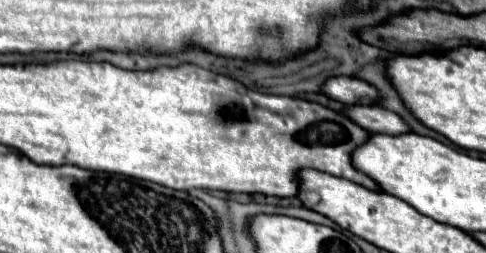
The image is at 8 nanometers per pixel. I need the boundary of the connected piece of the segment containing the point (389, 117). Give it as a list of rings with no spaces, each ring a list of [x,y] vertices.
[[[350,105],[342,113],[348,115],[348,119],[352,119],[354,123],[360,123],[364,131],[390,133],[390,135],[400,135],[410,131],[408,125],[396,113],[376,105]]]

